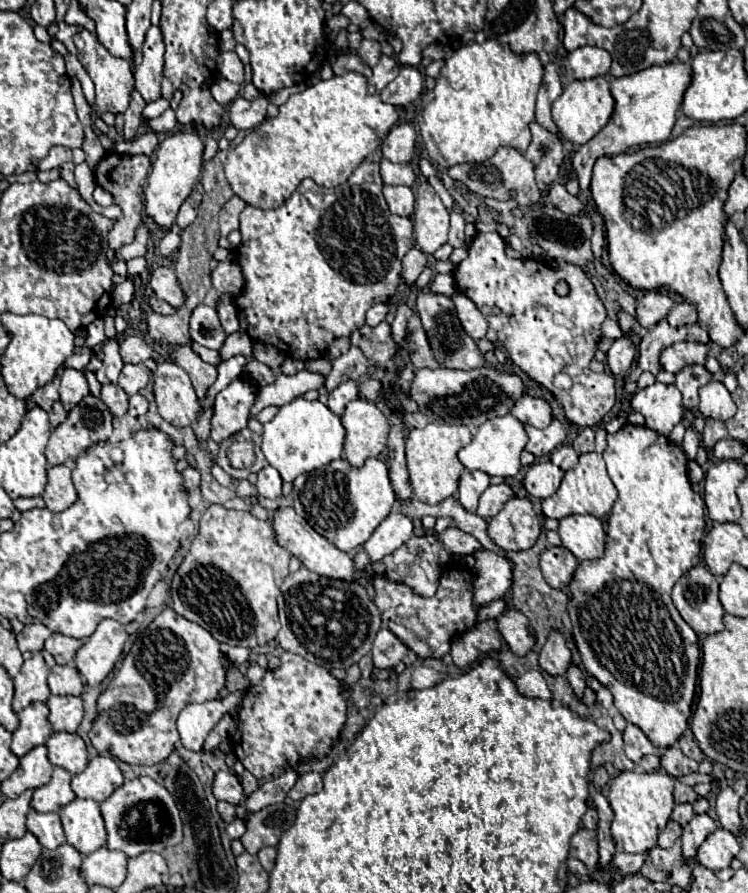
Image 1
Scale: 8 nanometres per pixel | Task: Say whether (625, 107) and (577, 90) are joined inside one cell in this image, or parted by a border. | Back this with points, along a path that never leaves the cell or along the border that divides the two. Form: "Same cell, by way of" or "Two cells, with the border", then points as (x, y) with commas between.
Two cells, with the border (576, 148), (584, 145), (596, 133), (599, 133), (614, 114), (616, 101), (614, 101), (610, 91), (609, 77)

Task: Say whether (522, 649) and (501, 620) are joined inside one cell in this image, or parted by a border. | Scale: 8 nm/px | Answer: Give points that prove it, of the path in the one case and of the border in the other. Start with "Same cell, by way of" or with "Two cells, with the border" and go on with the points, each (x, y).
Same cell, by way of (512, 636)

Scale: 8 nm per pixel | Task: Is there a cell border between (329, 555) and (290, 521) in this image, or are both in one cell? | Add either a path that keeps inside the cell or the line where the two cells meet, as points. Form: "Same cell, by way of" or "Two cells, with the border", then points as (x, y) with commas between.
Same cell, by way of (303, 534)

